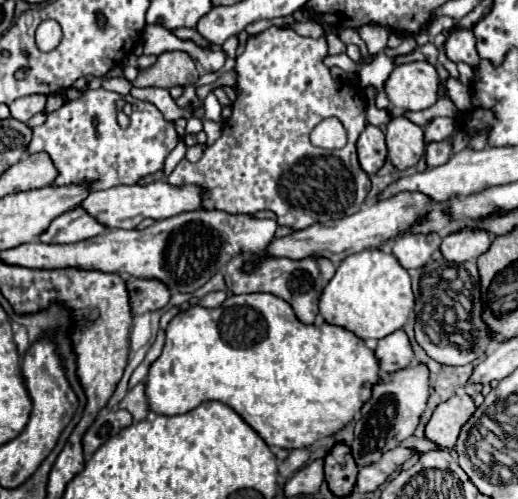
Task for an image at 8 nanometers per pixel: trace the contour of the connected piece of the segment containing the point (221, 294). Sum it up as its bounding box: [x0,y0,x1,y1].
[198,291,226,307]

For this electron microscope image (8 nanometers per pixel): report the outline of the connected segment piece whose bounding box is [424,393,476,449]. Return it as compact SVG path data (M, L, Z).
M466 393L450 397L446 403L440 403L432 413L432 419L424 429L426 439L442 449L452 449L458 441L460 429L474 415L474 411L476 405Z

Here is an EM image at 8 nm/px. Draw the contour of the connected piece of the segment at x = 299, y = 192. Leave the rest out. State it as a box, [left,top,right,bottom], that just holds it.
[168,27,370,229]

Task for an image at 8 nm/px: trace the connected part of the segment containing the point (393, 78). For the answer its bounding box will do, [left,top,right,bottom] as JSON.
[386,61,440,111]

